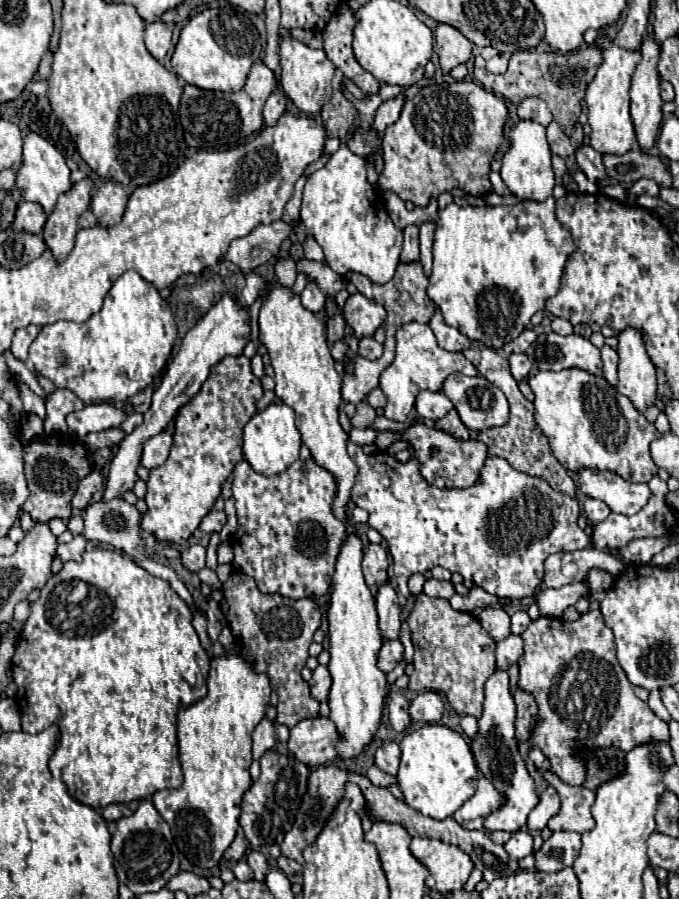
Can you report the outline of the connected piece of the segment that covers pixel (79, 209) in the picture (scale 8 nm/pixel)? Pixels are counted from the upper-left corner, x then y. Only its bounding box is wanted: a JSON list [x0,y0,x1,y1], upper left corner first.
[44,176,94,260]

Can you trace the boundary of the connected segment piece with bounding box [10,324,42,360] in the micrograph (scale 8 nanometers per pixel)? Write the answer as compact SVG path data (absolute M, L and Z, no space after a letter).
M34 324L16 330L14 340L12 340L12 348L10 348L12 356L18 358L18 360L24 360L24 358L28 356L28 348L30 348L30 344L36 340L36 336L38 336L38 332L41 330L42 328L40 328L40 326L34 326Z

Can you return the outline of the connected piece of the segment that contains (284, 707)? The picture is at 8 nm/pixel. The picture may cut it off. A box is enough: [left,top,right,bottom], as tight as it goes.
[222,570,322,726]

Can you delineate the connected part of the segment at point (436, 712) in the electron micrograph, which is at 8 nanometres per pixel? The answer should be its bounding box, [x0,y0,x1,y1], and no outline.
[408,692,444,722]

